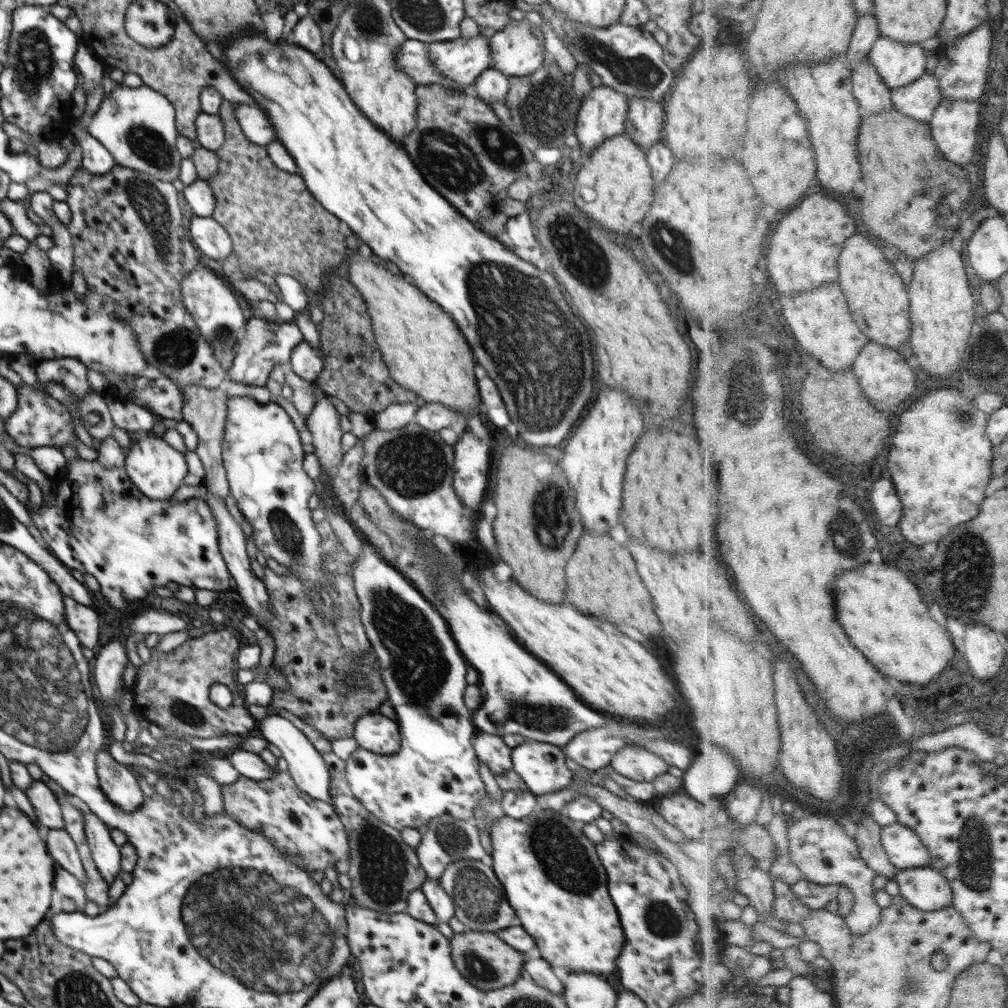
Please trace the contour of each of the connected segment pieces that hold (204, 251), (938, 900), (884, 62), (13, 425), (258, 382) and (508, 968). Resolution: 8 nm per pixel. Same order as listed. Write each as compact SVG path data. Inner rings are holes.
M191 216L186 230L200 255L223 261L233 252L229 234L212 216Z
M934 867L902 869L896 878L901 894L926 912L936 912L955 904L955 890L945 873Z
M881 36L871 58L890 89L914 84L928 72L928 56L922 44L904 44L901 40Z
M26 383L17 388L17 393L18 406L12 416L4 420L5 431L16 444L31 447L55 446L60 450L66 445L76 448L73 419L67 406L51 397L49 393L44 393L38 387Z
M250 317L247 320L247 330L244 344L235 352L232 367L230 367L230 379L236 385L249 387L265 387L266 380L272 372L275 364L282 366L291 360L292 349L300 344L304 337L296 324L279 321L277 324L267 323L265 319Z
M470 931L454 933L451 940L451 957L454 966L473 984L482 990L494 990L514 984L524 972L525 954L508 946L493 932Z

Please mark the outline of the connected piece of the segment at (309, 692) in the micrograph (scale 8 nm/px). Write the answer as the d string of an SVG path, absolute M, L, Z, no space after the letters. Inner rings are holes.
M268 566L264 568L264 576L263 582L269 594L268 610L271 614L268 622L273 627L271 634L275 640L274 664L281 670L282 676L286 678L286 684L288 684L288 687L282 691L272 689L273 699L270 705L284 708L284 710L299 716L332 743L341 738L352 737L356 719L372 711L379 712L379 706L388 699L388 690L382 681L382 668L373 649L371 648L369 652L359 654L359 656L347 654L347 651L341 646L334 627L330 627L330 636L334 636L333 641L330 642L331 638L328 638L324 626L322 626L320 613L308 599L302 577L289 571L285 575L278 576L272 572L272 569L268 569Z

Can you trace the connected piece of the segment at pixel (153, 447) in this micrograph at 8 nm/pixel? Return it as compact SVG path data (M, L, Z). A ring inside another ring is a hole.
M151 430L145 432L139 440L131 441L124 467L128 478L139 488L139 491L152 500L172 498L176 490L183 485L188 472L184 453L170 446L164 440L163 434L157 435Z

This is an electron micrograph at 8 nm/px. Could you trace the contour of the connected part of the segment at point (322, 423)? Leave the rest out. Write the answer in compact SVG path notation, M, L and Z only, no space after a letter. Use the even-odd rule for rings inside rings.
M329 395L321 401L317 401L314 405L313 411L306 419L307 428L312 434L312 444L315 447L314 454L319 458L319 463L324 474L330 477L334 477L337 473L337 466L341 463L343 452L341 451L341 438L344 432L340 429L340 421L338 418L338 412L330 401L328 401Z

